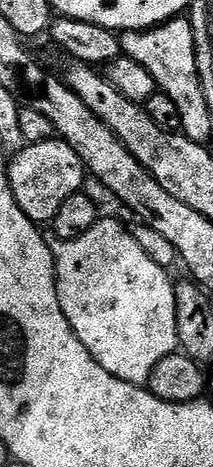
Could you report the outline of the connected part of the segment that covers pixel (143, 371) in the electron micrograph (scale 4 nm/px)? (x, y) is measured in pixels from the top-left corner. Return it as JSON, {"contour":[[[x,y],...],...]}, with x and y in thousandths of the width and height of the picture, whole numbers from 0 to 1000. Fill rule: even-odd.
{"contour":[[[455,467],[437,486],[362,512],[239,514],[263,555],[263,625],[310,670],[310,687],[347,704],[366,730],[535,807],[596,820],[690,822],[709,792],[770,764],[836,752],[845,724],[826,711],[826,615],[789,600],[793,582],[620,505],[615,493],[545,469]]]}

